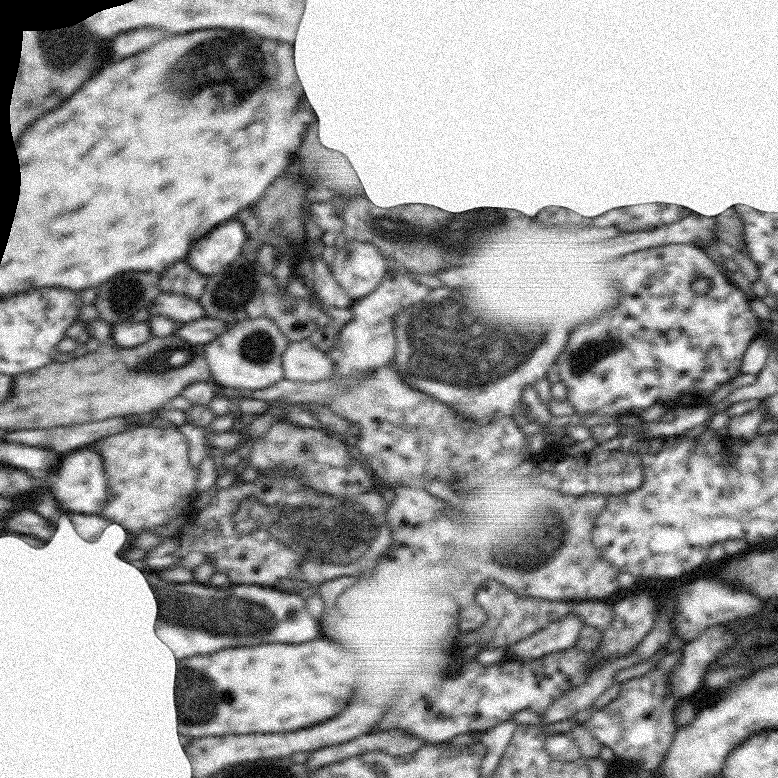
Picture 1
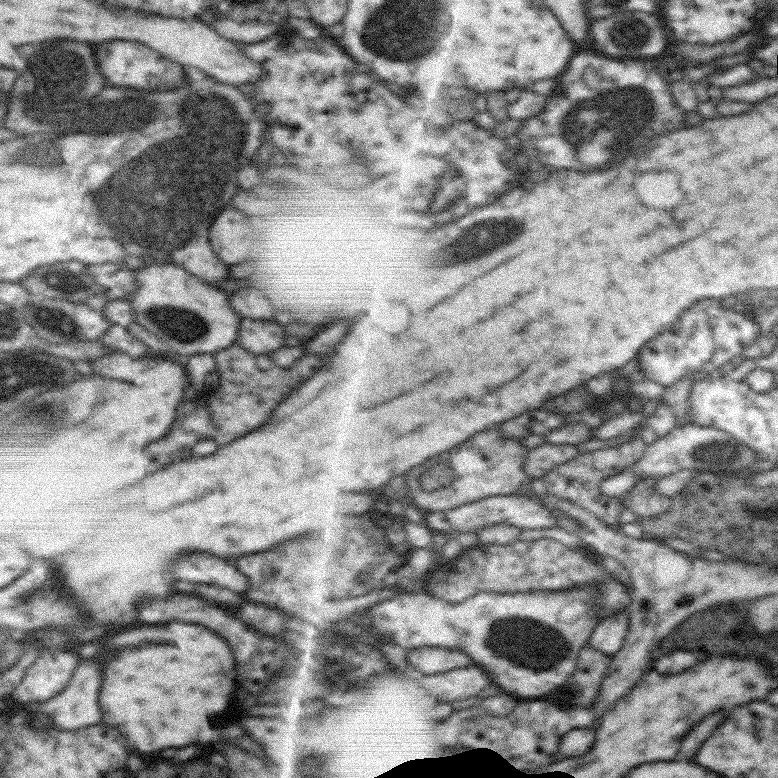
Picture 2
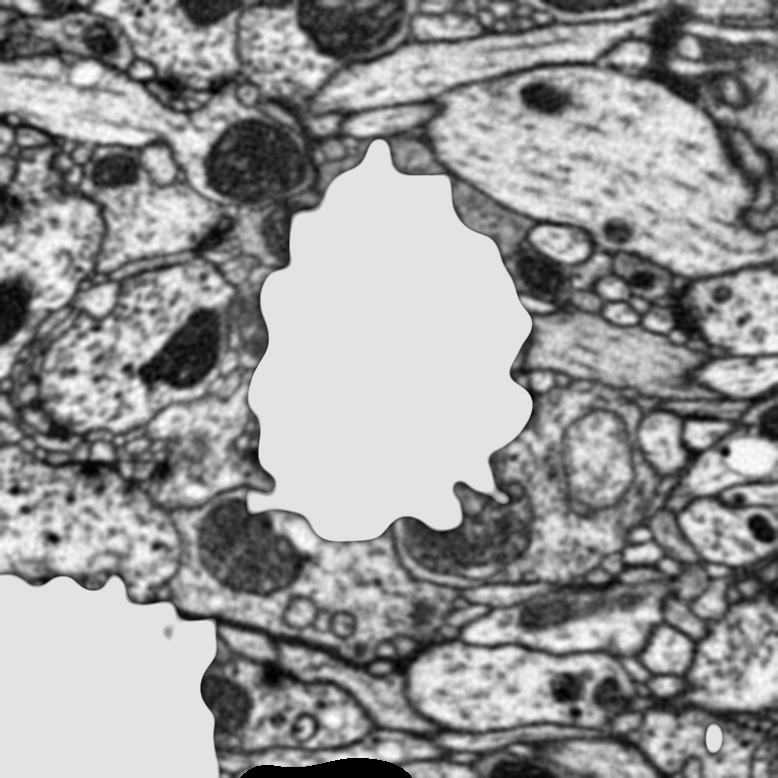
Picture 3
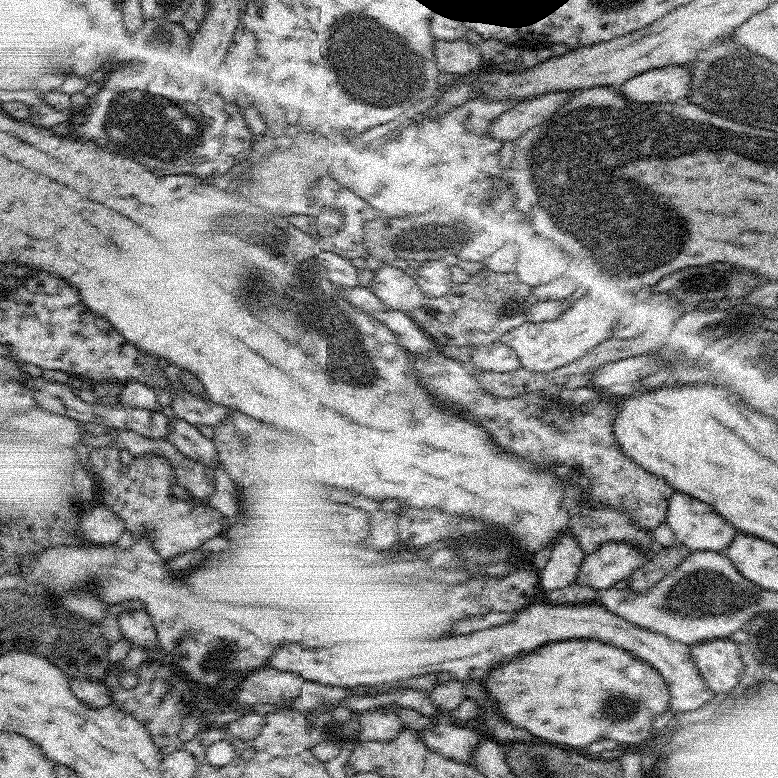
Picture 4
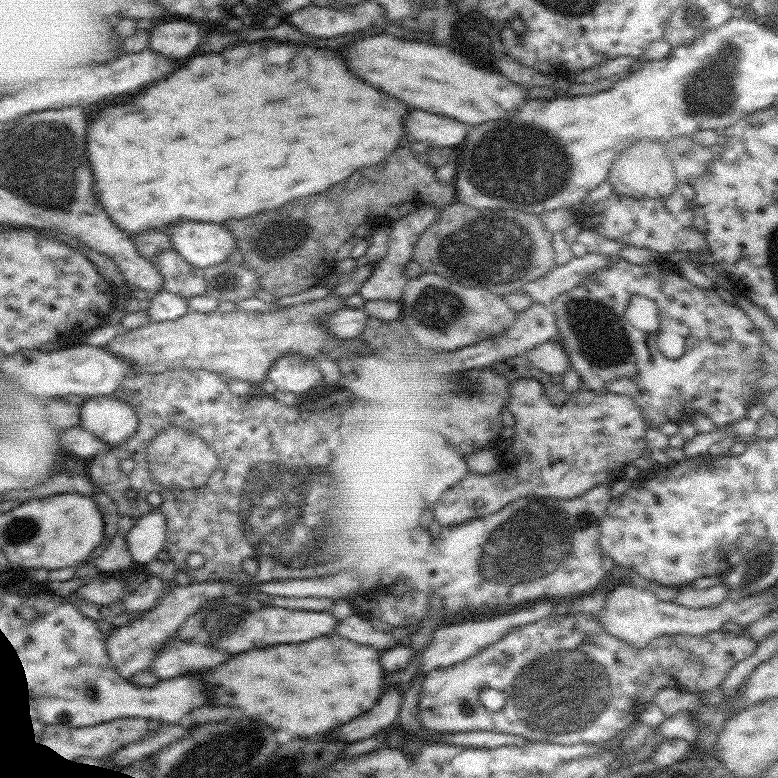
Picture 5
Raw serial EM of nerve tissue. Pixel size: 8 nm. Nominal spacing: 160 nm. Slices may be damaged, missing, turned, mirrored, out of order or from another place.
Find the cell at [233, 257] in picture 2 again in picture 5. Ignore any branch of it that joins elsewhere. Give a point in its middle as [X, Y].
[203, 245]

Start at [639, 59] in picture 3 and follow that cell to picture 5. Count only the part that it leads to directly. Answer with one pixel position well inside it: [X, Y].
[175, 39]

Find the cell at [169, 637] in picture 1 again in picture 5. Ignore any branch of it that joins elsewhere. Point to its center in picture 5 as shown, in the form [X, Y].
[264, 627]

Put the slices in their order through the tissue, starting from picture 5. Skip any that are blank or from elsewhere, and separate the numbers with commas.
5, 3, 1, 4, 2

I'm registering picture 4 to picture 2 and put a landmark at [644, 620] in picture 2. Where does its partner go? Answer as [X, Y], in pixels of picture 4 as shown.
[121, 631]

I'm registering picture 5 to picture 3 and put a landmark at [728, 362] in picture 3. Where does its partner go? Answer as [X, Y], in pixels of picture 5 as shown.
[42, 352]

